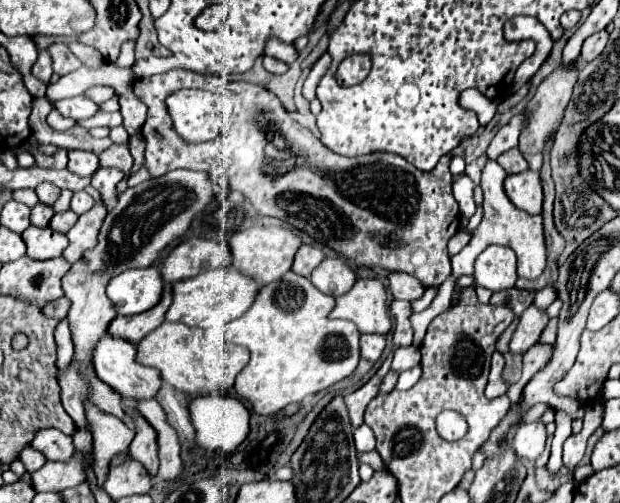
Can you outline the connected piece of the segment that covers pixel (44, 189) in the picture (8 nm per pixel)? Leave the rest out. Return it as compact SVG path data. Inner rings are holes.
M41 183L41 187L37 187L35 193L37 193L39 201L41 201L43 205L49 205L49 207L53 207L53 203L55 203L57 197L59 197L59 189L53 187L51 183Z

